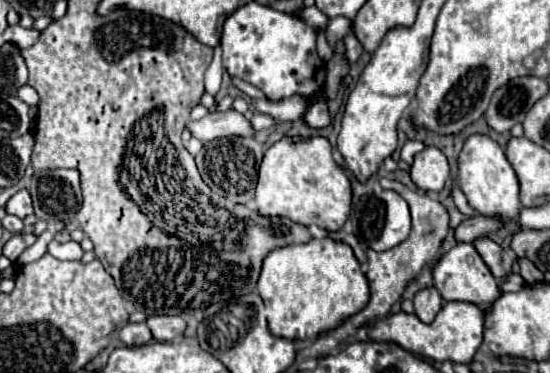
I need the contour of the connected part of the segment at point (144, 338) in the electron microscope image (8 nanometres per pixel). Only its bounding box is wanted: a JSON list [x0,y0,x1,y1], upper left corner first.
[119,324,153,346]

